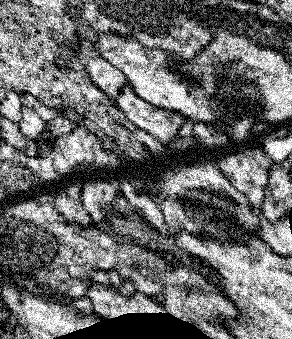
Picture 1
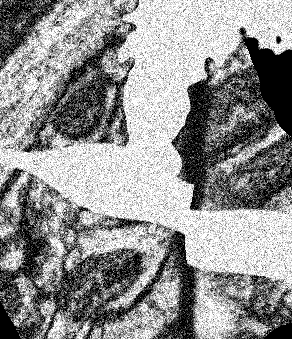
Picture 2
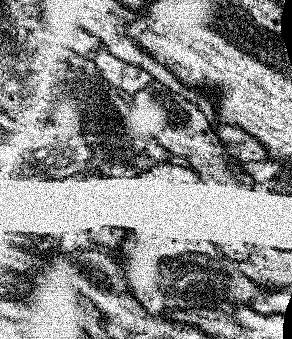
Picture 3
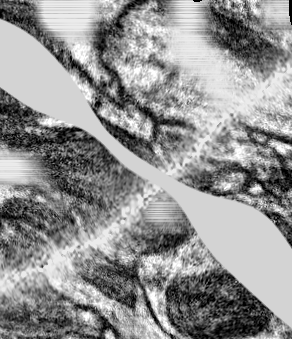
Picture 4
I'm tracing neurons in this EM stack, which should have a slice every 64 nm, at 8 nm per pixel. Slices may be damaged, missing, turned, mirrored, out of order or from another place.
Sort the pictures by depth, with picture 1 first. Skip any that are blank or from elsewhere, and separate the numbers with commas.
1, 3, 2, 4

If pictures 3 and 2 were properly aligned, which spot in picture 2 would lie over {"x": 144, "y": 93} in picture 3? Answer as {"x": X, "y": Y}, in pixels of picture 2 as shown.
{"x": 106, "y": 88}

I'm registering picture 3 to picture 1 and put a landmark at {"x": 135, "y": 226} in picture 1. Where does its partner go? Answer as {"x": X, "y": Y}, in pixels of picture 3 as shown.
{"x": 111, "y": 297}

